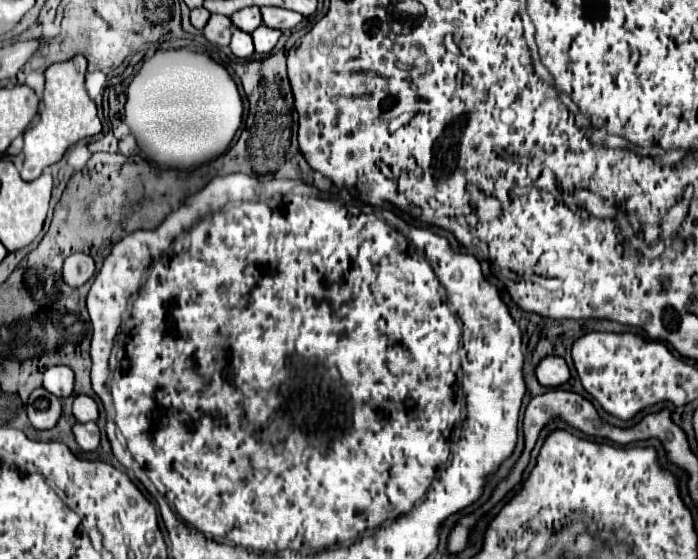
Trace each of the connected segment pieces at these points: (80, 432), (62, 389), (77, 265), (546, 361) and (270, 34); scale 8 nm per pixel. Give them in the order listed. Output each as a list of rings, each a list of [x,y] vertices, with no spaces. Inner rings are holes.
[[[76,423],[74,435],[84,451],[96,451],[100,445],[100,429],[96,423]]]
[[[64,365],[50,367],[44,371],[42,383],[50,393],[54,393],[58,397],[68,397],[74,391],[74,371]]]
[[[74,253],[66,257],[64,267],[62,267],[62,279],[70,283],[70,287],[80,287],[84,285],[92,275],[94,275],[94,259],[86,253]]]
[[[554,355],[544,357],[536,365],[534,375],[540,381],[540,385],[544,385],[544,387],[560,387],[570,379],[570,371],[568,371],[566,361],[562,357],[554,357]]]
[[[264,23],[260,27],[256,27],[256,31],[252,31],[256,53],[270,53],[274,49],[274,45],[278,43],[280,35],[282,33],[278,29],[270,29]]]

